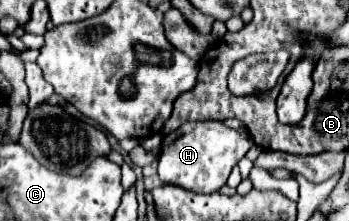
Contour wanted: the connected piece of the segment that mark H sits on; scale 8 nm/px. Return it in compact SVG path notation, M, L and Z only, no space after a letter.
M192 121L184 123L176 131L168 133L160 147L158 157L158 177L162 183L172 183L196 193L216 193L220 191L232 167L246 155L254 145L246 131L236 131L220 121Z

